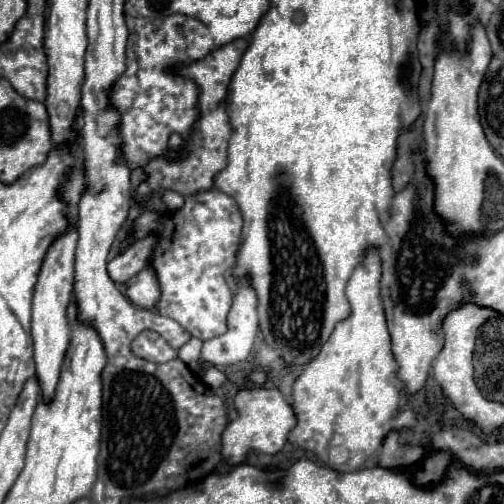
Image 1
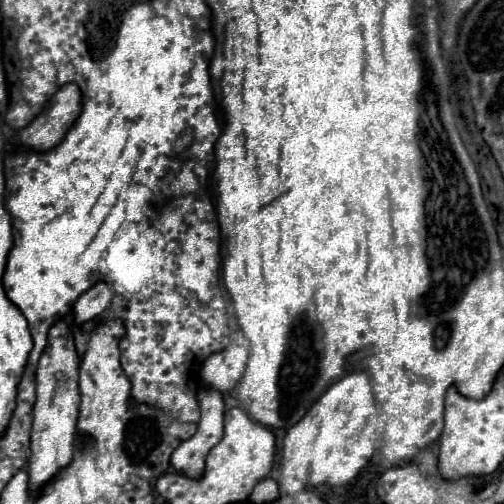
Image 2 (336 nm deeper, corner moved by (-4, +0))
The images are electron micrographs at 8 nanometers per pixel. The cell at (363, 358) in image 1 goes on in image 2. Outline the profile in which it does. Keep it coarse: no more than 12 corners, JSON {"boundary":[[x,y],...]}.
{"boundary":[[365,372],[329,386],[285,434],[279,480],[353,482],[375,450]]}

